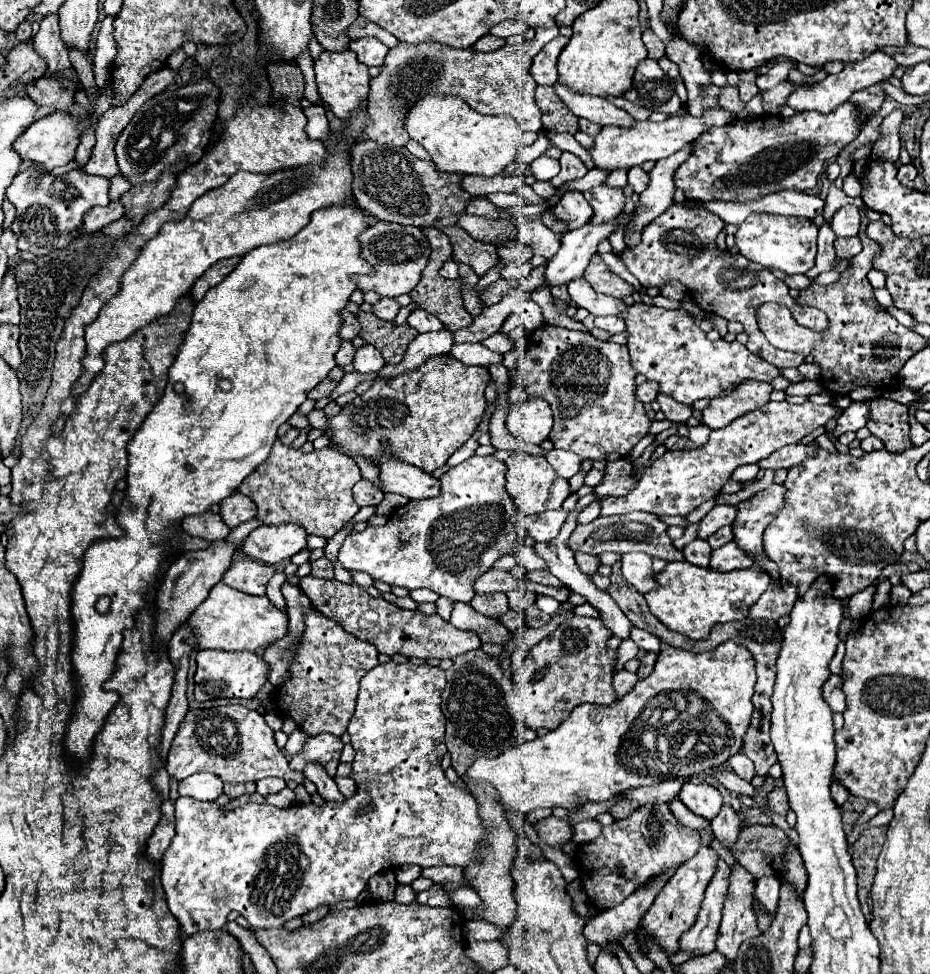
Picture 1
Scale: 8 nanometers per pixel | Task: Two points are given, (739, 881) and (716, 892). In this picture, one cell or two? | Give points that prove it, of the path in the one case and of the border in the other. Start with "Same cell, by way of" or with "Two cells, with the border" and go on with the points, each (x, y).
Two cells, with the border (715, 951), (715, 943), (719, 932), (720, 922), (723, 916), (724, 902), (727, 900), (728, 895), (731, 869)

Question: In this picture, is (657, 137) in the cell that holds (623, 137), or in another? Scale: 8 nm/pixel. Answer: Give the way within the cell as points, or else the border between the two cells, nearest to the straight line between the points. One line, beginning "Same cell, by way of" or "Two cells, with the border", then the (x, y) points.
Same cell, by way of (641, 142)

